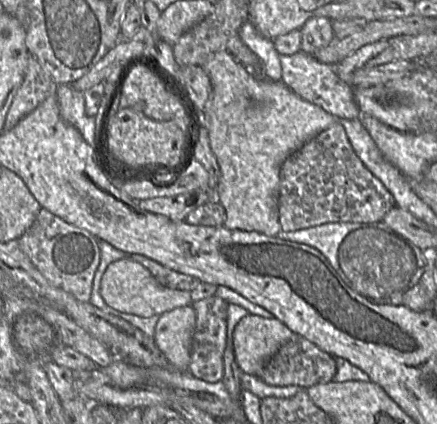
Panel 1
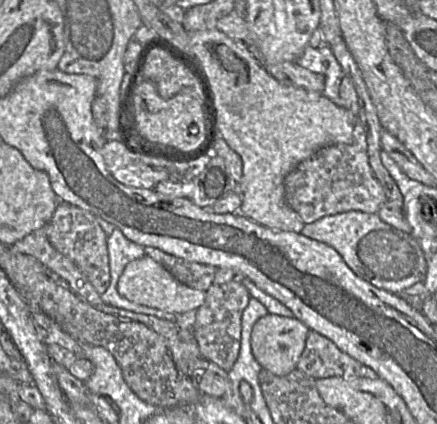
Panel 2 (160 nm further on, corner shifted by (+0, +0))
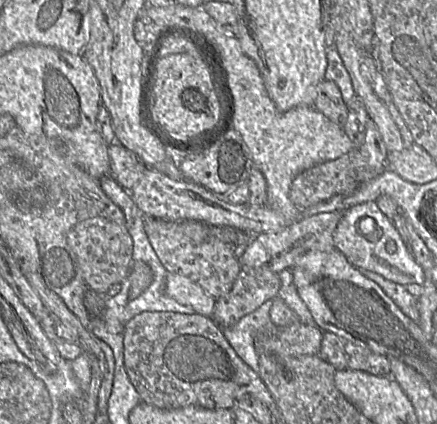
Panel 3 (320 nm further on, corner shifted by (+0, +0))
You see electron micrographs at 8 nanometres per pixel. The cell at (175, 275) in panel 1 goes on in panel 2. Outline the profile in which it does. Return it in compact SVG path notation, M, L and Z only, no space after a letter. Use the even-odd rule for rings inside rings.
M144 247L145 255L162 265L176 280L188 287L207 291L212 285L217 268L197 262L190 262L157 248Z

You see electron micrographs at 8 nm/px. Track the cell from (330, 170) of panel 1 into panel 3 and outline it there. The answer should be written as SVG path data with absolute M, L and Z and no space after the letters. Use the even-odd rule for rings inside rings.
M368 118L363 144L359 148L351 149L338 159L317 164L295 176L289 191L290 200L297 208L304 210L335 195L350 194L361 184L356 178L356 171L363 167L383 169L387 154L380 132L374 122Z

